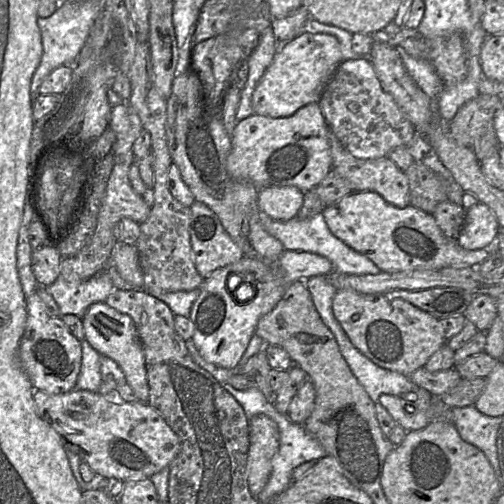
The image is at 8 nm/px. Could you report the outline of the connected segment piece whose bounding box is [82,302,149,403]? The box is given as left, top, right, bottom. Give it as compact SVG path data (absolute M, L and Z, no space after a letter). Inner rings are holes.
M105 302L92 304L82 318L85 339L100 355L113 359L123 371L127 384L132 388L139 402L148 403L149 386L145 355L137 329L132 318Z

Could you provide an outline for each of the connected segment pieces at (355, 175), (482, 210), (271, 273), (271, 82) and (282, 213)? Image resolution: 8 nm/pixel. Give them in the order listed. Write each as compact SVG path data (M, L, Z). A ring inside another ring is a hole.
M330 129L329 140L332 155L332 169L349 185L352 192L376 192L387 203L397 208L405 208L410 205L407 178L404 172L401 171L387 156L369 160L357 159L343 147Z
M477 203L465 210L464 223L457 243L466 250L494 247L499 234L499 224L491 209Z
M284 250L276 264L249 257L216 269L203 280L200 294L190 313L192 340L202 358L215 365L233 369L239 364L259 319L271 312L282 299L287 287L296 281L326 276L334 271L325 257L305 252Z
M302 32L287 43L279 43L278 52L252 94L254 114L288 117L310 103L318 103L342 62L339 41L330 34Z
M269 186L259 189L257 205L272 219L288 221L298 215L303 199L304 192L294 186Z

